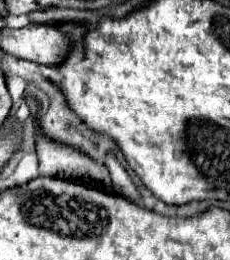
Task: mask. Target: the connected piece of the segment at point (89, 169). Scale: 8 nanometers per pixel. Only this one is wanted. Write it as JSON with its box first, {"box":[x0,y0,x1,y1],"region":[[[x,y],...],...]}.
{"box":[37,134,109,184],"region":[[[37,134],[37,156],[41,164],[41,174],[109,184],[109,170],[105,164],[93,162],[85,154],[55,144],[41,134]]]}

